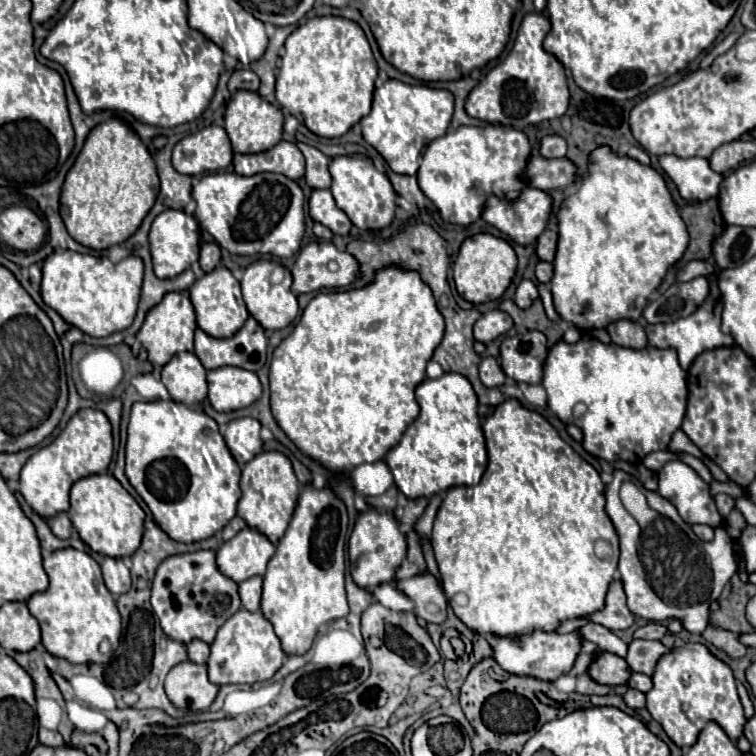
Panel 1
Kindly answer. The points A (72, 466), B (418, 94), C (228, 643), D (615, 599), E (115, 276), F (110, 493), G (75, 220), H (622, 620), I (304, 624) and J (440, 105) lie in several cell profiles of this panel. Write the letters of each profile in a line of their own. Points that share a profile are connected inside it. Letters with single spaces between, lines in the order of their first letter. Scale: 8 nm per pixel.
A
B J
C
D H
E
F
G
I

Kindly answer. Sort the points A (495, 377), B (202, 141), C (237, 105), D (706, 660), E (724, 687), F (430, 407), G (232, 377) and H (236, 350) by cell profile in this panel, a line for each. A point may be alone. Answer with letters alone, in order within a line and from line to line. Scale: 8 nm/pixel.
A
B
C
D E
F
G
H

